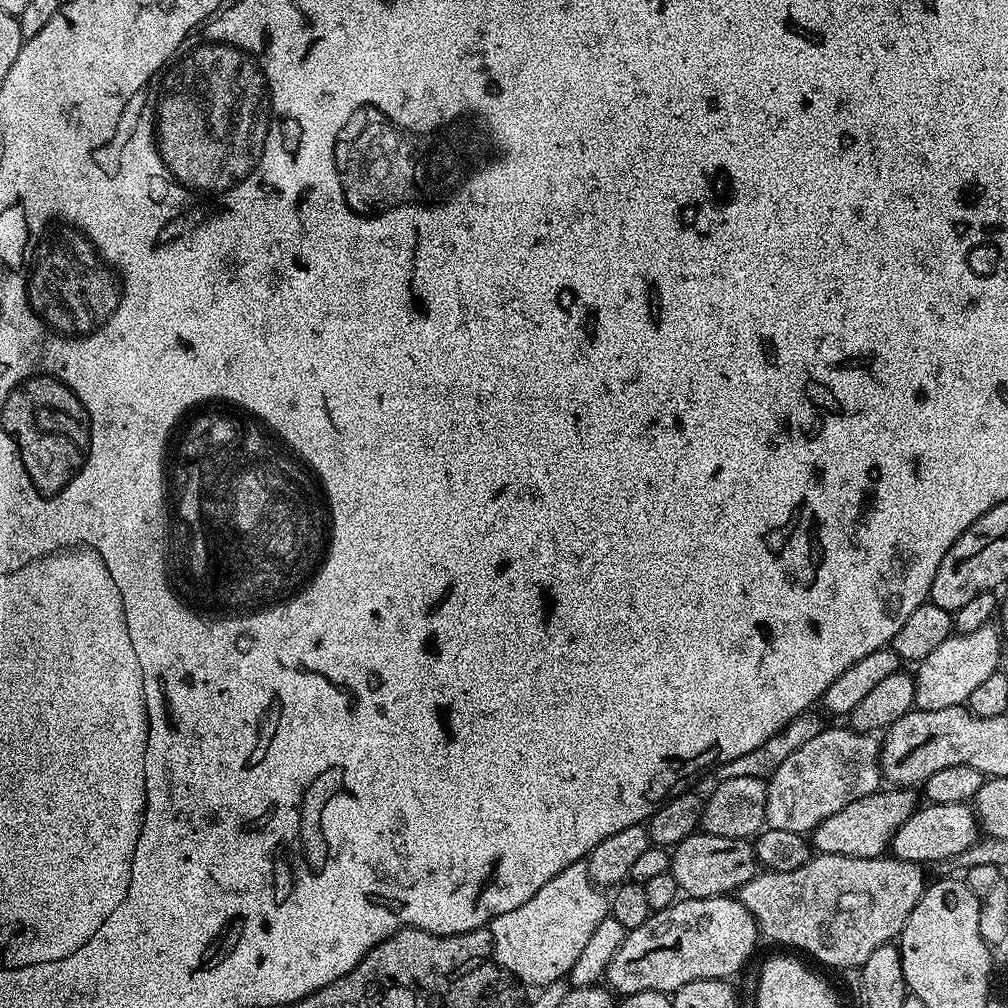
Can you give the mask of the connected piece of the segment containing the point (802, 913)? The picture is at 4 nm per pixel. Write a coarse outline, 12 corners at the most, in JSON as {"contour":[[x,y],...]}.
{"contour":[[813,855],[738,898],[761,937],[832,968],[893,943],[925,869]]}

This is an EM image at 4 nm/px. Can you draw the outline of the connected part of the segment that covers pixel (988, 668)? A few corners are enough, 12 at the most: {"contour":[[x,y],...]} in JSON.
{"contour":[[995,623],[919,661],[915,707],[946,710],[1001,667]]}

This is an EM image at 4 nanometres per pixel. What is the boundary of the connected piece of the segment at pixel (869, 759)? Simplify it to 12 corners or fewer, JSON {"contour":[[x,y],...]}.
{"contour":[[825,727],[767,781],[767,827],[808,834],[881,791],[880,746]]}

